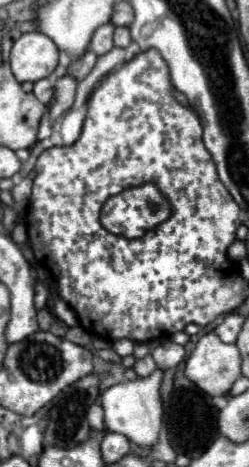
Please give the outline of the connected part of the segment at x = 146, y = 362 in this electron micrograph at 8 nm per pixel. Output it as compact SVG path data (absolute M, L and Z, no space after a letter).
M146 355L144 359L136 361L136 365L134 365L134 371L138 373L138 377L148 377L148 375L152 375L152 373L156 371L156 363L154 363L152 355Z

